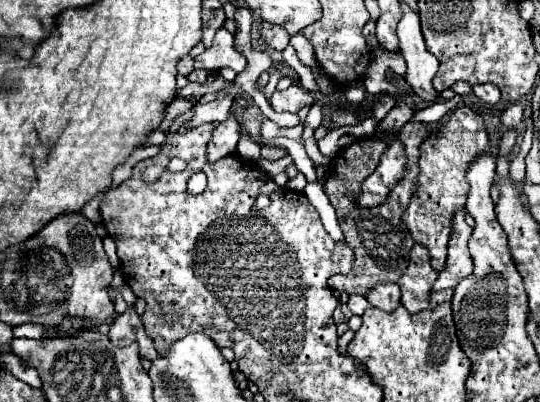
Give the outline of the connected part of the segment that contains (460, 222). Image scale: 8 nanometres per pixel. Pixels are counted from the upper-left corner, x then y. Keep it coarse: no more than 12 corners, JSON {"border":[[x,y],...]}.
{"border":[[467,210],[453,214],[449,254],[433,290],[455,288],[473,270]]}

